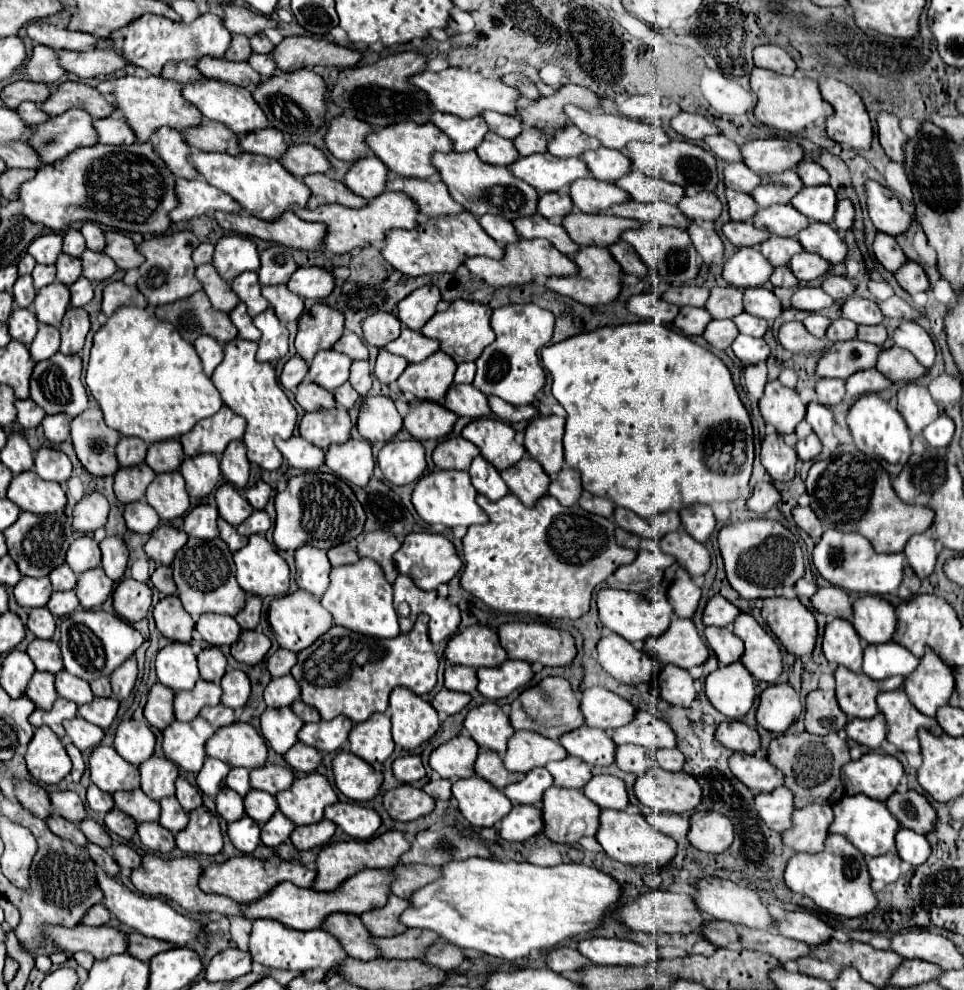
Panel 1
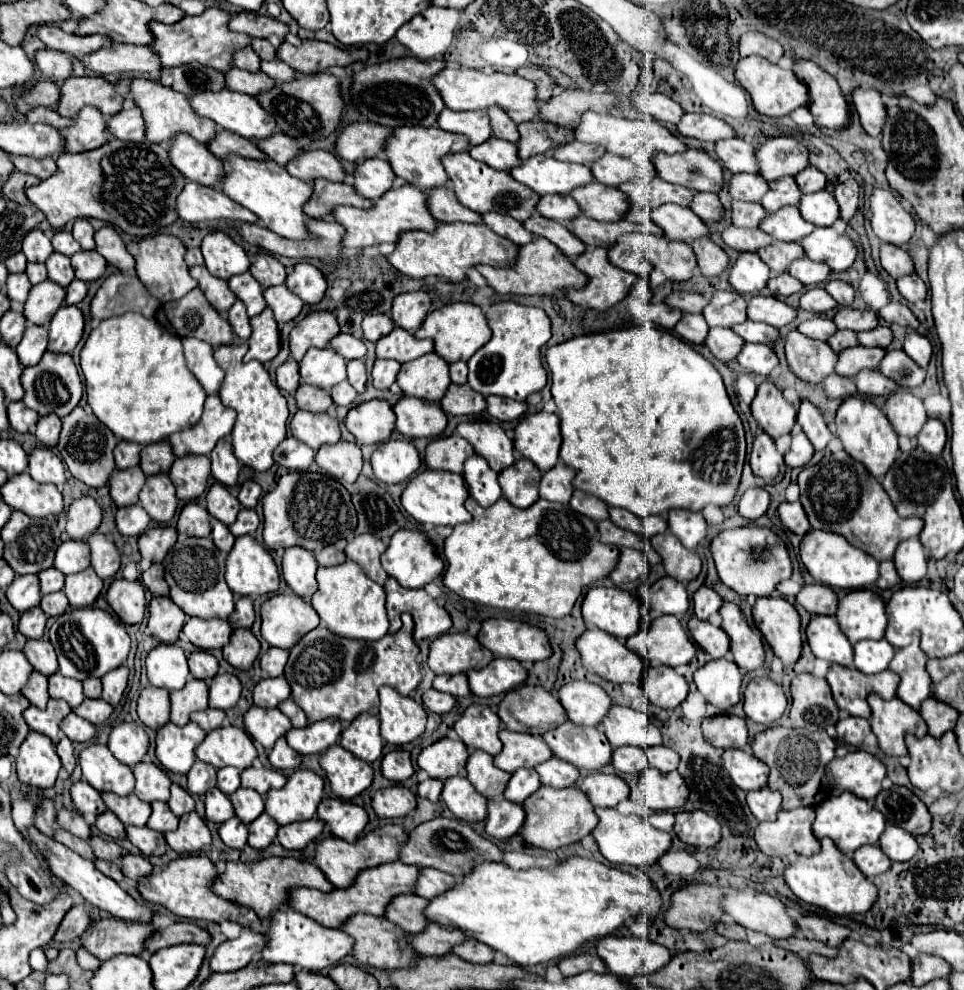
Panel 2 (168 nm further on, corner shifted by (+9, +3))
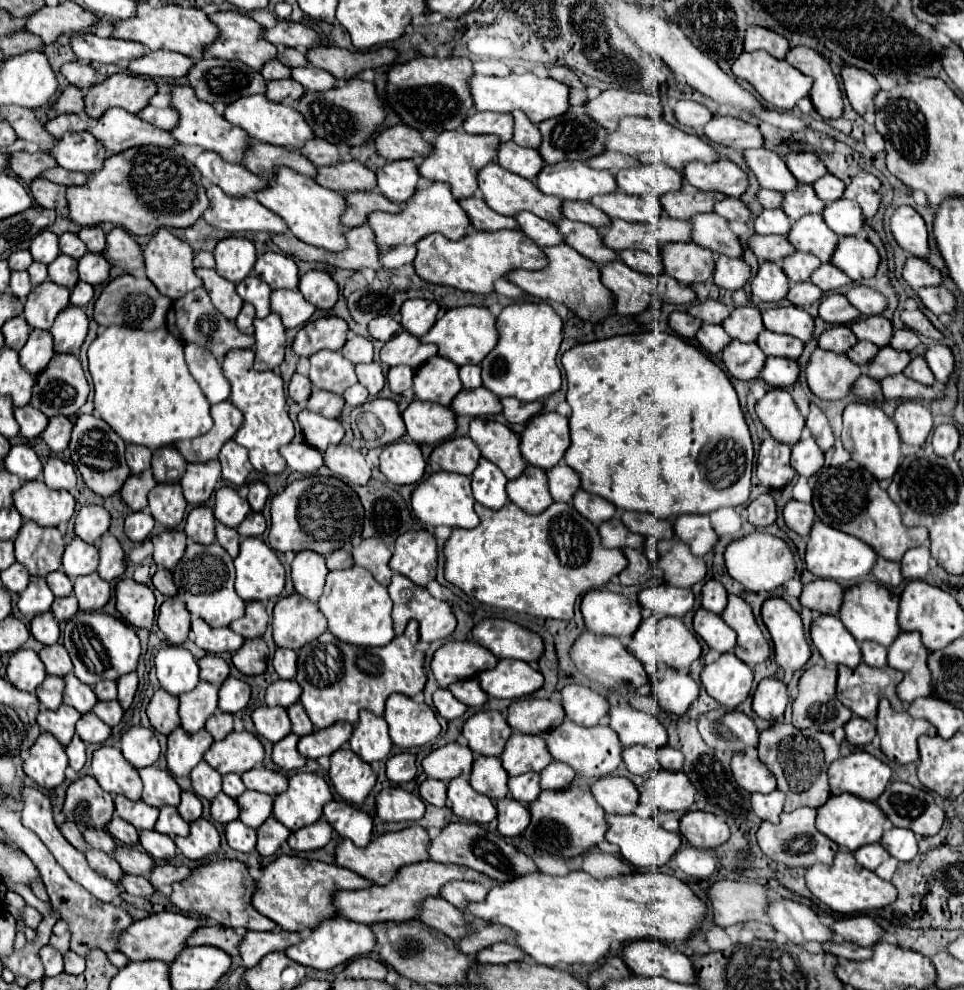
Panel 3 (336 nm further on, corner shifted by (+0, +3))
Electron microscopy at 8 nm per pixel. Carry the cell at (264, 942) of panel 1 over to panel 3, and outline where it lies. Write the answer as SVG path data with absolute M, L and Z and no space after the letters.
M334 917L334 919L322 921L316 929L304 933L302 943L288 947L286 955L292 961L302 963L302 965L312 967L312 969L334 969L336 965L340 965L352 957L370 953L374 949L374 945L376 945L376 939L374 939L374 933L368 925L354 923L350 919L344 919L344 917Z

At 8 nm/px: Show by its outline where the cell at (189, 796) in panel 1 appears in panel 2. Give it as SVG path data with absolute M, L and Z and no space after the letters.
M177 783L171 785L171 799L169 799L167 803L169 803L171 811L173 811L177 817L181 817L183 813L189 813L189 811L195 809L193 797L191 797L185 789L181 789Z

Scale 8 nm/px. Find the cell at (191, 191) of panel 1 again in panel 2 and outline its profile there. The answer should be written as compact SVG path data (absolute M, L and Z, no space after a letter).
M187 181L177 197L177 215L183 221L207 221L207 219L231 219L255 223L257 215L243 205L231 201L221 189L205 187L195 181Z

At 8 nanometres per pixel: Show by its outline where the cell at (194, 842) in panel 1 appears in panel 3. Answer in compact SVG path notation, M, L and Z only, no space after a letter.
M196 819L190 823L190 835L188 837L176 837L176 847L182 851L188 859L204 859L218 851L220 847L220 835L216 827L206 819Z

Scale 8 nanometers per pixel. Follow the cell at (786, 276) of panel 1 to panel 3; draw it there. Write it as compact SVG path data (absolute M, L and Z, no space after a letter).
M810 281L804 283L792 283L790 293L788 293L788 301L796 307L804 307L804 305L812 305L816 301L820 301L824 297L824 293Z

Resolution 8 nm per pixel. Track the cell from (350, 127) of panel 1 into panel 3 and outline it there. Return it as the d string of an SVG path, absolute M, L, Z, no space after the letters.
M394 125L386 131L382 131L376 139L378 153L388 161L398 159L416 159L430 155L430 143L422 139L422 135L406 125Z

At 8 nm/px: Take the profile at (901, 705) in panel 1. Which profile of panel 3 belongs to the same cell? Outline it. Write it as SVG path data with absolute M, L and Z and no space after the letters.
M888 699L880 701L876 731L880 737L882 753L894 763L916 763L918 761L918 737L936 735L936 729L924 721L914 719L906 711L896 713Z

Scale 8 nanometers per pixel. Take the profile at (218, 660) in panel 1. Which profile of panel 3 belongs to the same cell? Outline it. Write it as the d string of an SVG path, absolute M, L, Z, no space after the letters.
M204 655L198 661L198 665L200 665L200 679L208 681L216 687L220 687L226 681L226 677L230 675L228 663L218 655Z

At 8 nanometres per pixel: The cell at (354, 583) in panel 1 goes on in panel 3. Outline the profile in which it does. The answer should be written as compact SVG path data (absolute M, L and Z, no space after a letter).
M358 565L344 571L328 573L322 597L318 601L318 609L328 619L328 631L344 643L360 647L382 647L394 639L390 617L392 601L388 597L388 589L382 587L370 575L370 571Z

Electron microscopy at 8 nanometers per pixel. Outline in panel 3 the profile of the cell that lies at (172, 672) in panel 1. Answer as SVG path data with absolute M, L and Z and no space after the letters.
M164 645L156 655L156 671L162 689L170 695L182 695L196 687L198 679L198 663L192 653L184 647Z

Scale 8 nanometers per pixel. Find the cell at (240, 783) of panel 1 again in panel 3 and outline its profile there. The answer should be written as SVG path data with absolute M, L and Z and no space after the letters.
M238 773L224 775L222 779L224 779L224 787L222 787L222 791L224 791L226 795L230 795L232 799L238 799L238 795L242 795L242 793L246 791L246 787L244 787L244 783L242 783L242 779L240 779Z

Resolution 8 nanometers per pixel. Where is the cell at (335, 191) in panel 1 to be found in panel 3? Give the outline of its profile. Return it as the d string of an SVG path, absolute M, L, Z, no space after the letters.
M368 191L368 193L348 193L346 197L346 213L342 215L342 225L348 229L360 227L368 221L368 215L372 211L386 211L386 213L398 213L400 205L388 201L384 195Z

